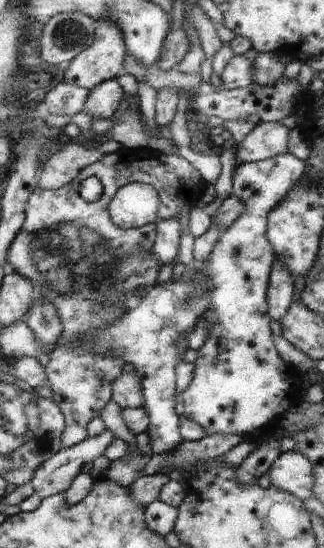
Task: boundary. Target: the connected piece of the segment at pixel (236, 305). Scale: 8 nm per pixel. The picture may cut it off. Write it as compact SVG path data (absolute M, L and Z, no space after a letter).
M291 154L258 162L245 162L235 167L231 195L246 203L242 216L223 233L214 244L208 258L199 263L210 275L210 293L216 319L208 329L204 344L197 350L194 378L191 385L181 393L184 413L190 420L201 424L208 435L239 434L248 437L254 431L263 430L271 421L283 417L293 406L298 405L303 393L304 379L294 366L281 359L273 339L271 339L271 314L268 304L270 275L276 260L274 246L267 237L270 211L305 175L305 161Z

